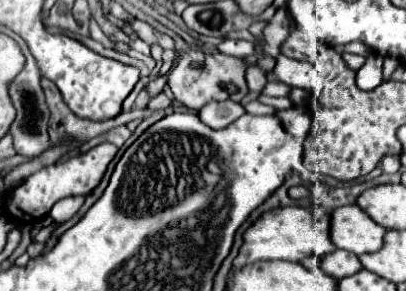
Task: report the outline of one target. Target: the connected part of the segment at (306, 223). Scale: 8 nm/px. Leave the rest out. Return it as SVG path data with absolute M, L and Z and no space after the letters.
M284 206L264 212L246 232L244 244L234 258L232 270L240 270L260 260L290 260L304 264L310 256L326 256L332 254L336 246L330 242L330 214L324 212L322 220L318 220L310 208L304 206Z

